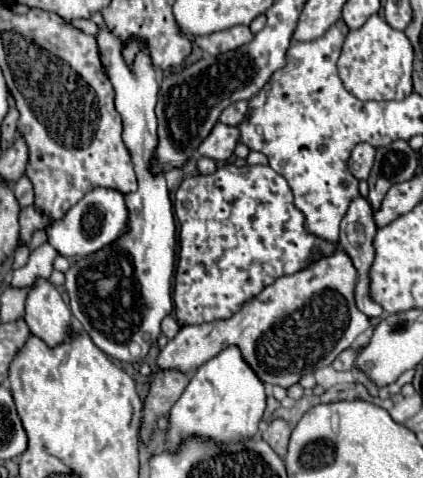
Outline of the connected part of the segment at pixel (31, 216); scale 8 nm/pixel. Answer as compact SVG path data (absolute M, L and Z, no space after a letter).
M29 205L29 207L21 209L21 213L19 213L21 239L19 239L19 243L27 245L31 241L31 237L33 237L33 233L39 231L39 229L45 229L49 223L51 223L51 217L47 213L39 211L35 205Z

